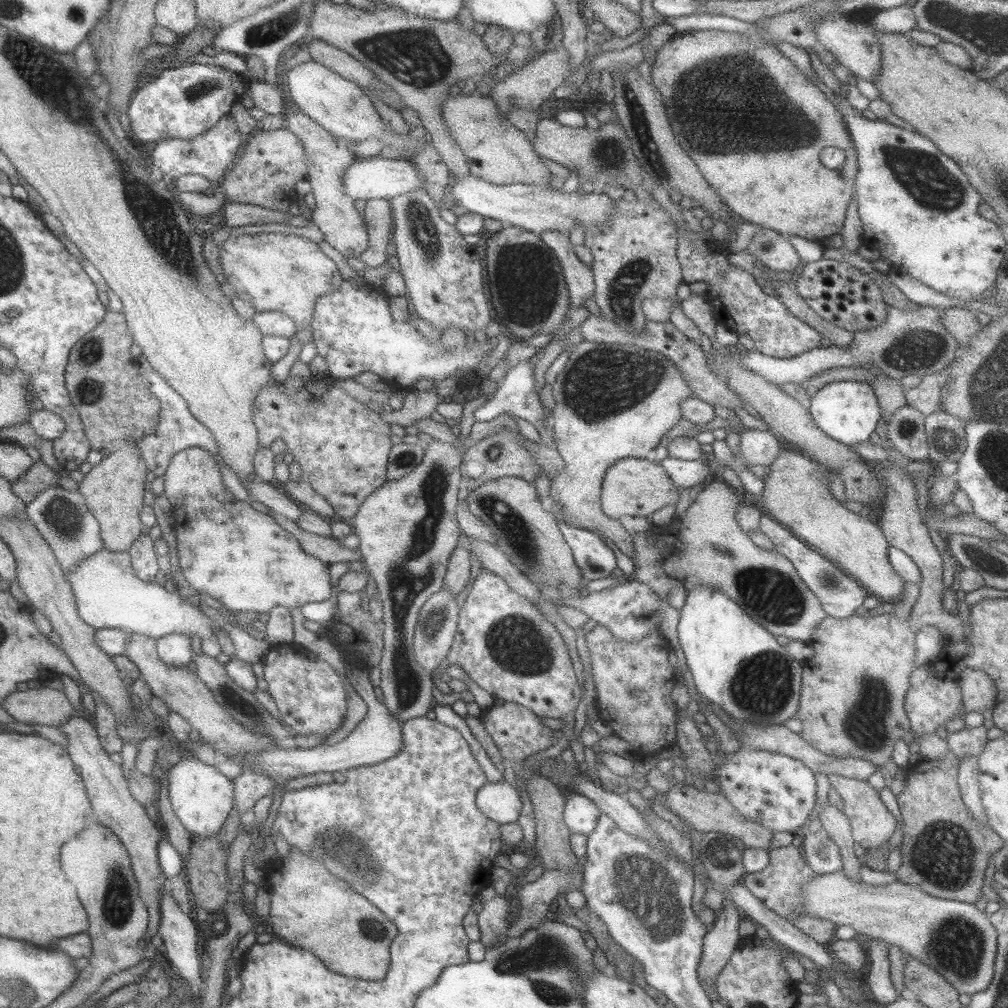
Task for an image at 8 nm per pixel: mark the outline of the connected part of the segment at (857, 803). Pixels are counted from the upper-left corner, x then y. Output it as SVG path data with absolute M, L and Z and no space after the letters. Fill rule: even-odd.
M829 774L827 777L831 787L840 794L843 800L843 813L849 818L857 846L862 849L870 849L874 846L881 846L892 838L892 834L896 830L897 820L882 803L878 791L867 780L846 778L839 774Z

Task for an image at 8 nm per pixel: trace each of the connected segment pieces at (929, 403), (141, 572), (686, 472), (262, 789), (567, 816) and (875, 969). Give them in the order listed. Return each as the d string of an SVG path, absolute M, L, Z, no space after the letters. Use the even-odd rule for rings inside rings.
M952 362L945 369L926 375L921 379L921 383L911 389L907 389L905 398L912 408L917 408L924 414L940 411L942 408L942 396L944 395L943 387L947 383Z
M141 534L129 548L131 565L136 576L146 582L155 582L156 575L162 570L150 534Z
M666 457L660 462L672 482L681 489L692 488L706 480L710 468L707 458L696 460L680 460Z
M244 771L237 777L235 784L235 802L241 816L264 796L273 794L276 790L275 781L265 773Z
M567 792L563 817L572 833L589 835L595 829L601 813L598 806L583 794Z
M874 939L870 948L870 972L867 982L870 992L881 1004L887 1005L894 1002L899 996L891 981L890 961L888 960L888 947L891 945L884 940Z

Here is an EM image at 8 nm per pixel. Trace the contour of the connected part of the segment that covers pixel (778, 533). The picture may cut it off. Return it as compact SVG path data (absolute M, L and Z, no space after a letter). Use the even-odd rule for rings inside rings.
M770 514L762 515L759 530L774 543L778 553L792 562L804 584L820 599L822 609L827 617L846 619L855 615L856 610L864 604L869 592L862 584L848 576L838 565L821 555L812 546L794 536L790 529L779 523Z

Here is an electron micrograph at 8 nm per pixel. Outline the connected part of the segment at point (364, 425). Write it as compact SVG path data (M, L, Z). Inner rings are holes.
M330 375L325 376L313 376L313 382L306 382L302 390L297 390L289 394L285 392L283 384L276 384L272 379L270 379L264 386L263 389L257 394L256 400L254 401L254 408L252 411L253 422L258 431L258 442L261 448L270 447L270 444L274 440L281 438L287 444L288 451L293 455L294 460L299 462L301 469L303 470L302 476L308 479L312 488L318 493L324 496L324 498L334 507L334 512L337 519L349 520L352 518L360 508L360 505L370 496L372 492L379 489L387 480L387 464L388 455L390 454L390 449L392 442L390 441L390 427L392 424L385 419L384 414L378 414L372 411L369 407L360 403L356 398L348 395L344 389L336 387L334 379L329 378Z

